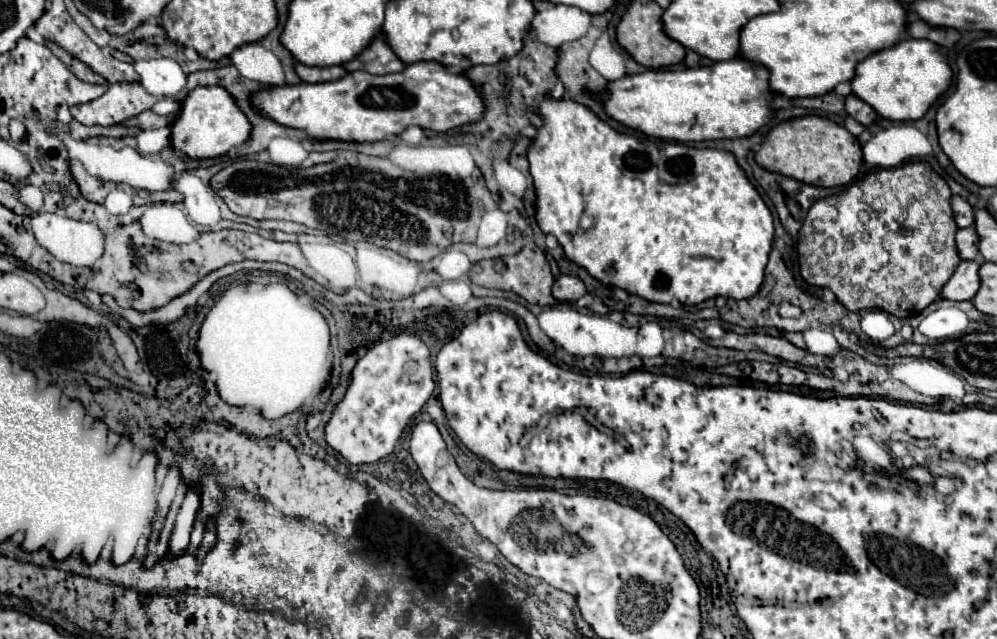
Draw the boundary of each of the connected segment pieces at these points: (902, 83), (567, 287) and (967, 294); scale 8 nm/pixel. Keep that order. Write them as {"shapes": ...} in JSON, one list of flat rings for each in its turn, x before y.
{"shapes":[[[904,39,858,63,852,79,852,93,862,97,862,101,890,121,916,121,922,119,930,105,948,91,950,83,952,69,936,43,928,39]],[[562,275,556,279,556,283,552,287,552,295,564,303,576,303,580,297,586,295,586,287,578,277]],[[960,261,958,269,942,289,942,297,950,301,968,301,980,289,980,261]]]}

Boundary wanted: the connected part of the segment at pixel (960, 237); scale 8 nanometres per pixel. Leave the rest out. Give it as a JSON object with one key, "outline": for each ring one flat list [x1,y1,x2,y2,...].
{"outline":[[974,227,958,229,956,245,962,259,974,259,978,255,978,233]]}

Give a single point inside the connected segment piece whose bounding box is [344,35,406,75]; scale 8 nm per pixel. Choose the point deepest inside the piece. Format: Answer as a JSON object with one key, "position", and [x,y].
{"position":[379,59]}

